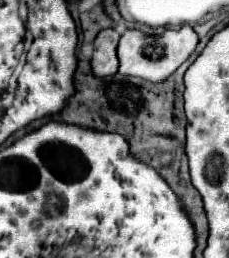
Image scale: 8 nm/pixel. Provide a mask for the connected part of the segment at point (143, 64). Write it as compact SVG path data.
M183 25L181 29L167 29L165 33L153 37L145 35L137 29L127 29L121 35L119 47L117 47L117 57L119 57L119 73L129 75L129 77L139 77L147 79L151 83L165 81L197 47L199 37L193 31L191 25Z

